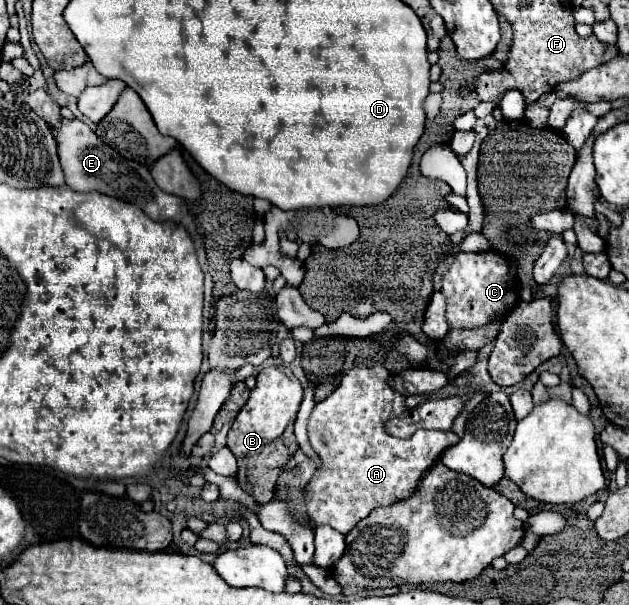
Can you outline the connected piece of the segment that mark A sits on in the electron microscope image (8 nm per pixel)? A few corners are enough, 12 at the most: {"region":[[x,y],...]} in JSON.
{"region":[[382,363],[354,367],[308,421],[312,527],[346,535],[410,497],[452,431],[396,439]]}

